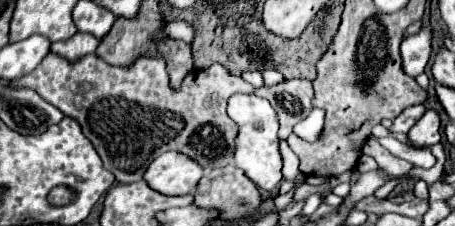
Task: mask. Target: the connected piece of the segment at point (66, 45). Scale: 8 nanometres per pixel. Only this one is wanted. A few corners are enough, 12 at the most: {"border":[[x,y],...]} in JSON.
{"border":[[78,32],[70,40],[54,42],[52,52],[78,62],[94,54],[100,40]]}

